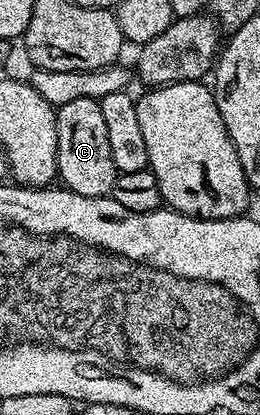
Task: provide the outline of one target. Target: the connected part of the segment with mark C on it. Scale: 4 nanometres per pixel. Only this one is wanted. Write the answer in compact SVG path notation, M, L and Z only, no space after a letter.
M73 99L70 103L58 106L55 118L58 180L77 195L108 196L115 186L117 174L113 155L109 152L109 134L105 128L105 119L101 115L99 102L93 99Z

